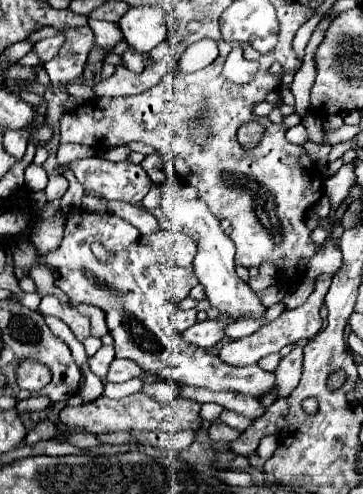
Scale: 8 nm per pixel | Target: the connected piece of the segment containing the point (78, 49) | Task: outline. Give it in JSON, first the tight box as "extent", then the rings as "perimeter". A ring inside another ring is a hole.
{"extent":[42,26,94,88],"perimeter":[[[90,26],[66,28],[62,30],[62,34],[66,36],[62,44],[62,52],[58,52],[54,60],[48,60],[46,64],[42,64],[52,80],[52,86],[58,86],[58,88],[82,76],[88,52],[94,44],[94,34]]]}

